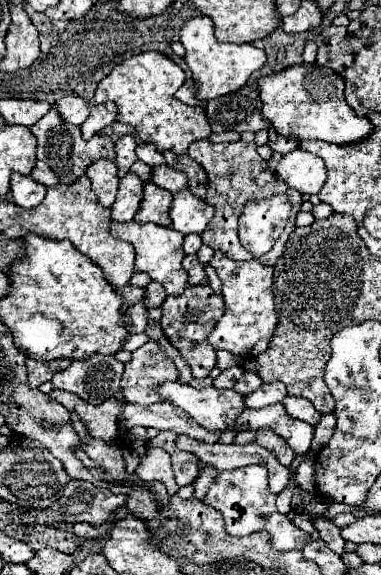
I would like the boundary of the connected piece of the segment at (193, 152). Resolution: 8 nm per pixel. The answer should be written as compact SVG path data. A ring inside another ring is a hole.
M202 139L202 141L194 141L190 147L188 147L188 155L202 165L202 169L206 171L206 177L208 177L208 193L206 193L206 203L210 203L216 213L212 217L212 221L208 223L206 231L200 235L202 237L202 243L212 247L212 249L218 249L222 253L226 253L230 259L234 261L250 261L254 259L250 251L246 251L240 241L238 241L238 213L242 213L242 205L246 201L250 201L250 197L272 197L272 195L278 195L278 193L286 193L292 201L292 213L290 213L290 221L286 225L286 229L282 231L282 235L278 237L278 241L274 243L274 247L260 257L260 263L262 265L274 265L276 259L282 255L284 251L284 243L288 241L288 235L294 231L294 219L300 211L300 205L302 205L302 195L288 187L272 169L264 167L264 159L256 153L256 143L244 143L244 141L236 141L236 143L212 143L208 139Z

